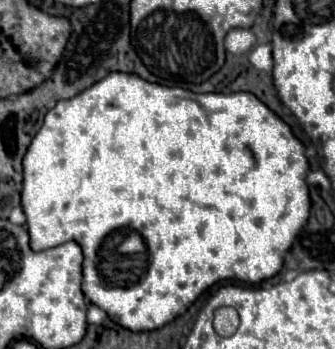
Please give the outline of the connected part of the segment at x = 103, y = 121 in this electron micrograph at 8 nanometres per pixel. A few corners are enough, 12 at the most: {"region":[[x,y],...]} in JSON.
{"region":[[128,73],[24,155],[134,333],[282,269],[308,159],[252,93]]}

